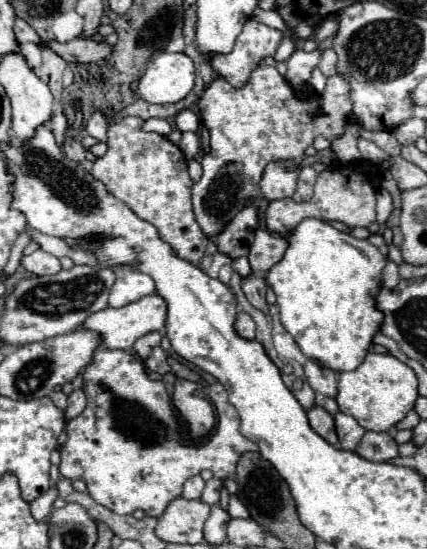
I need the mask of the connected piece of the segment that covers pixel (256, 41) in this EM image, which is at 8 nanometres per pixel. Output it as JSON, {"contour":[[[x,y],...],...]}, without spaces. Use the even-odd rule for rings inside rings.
{"contour":[[[249,18],[239,34],[235,48],[225,56],[213,56],[211,66],[235,88],[243,86],[259,58],[273,56],[285,34]]]}

